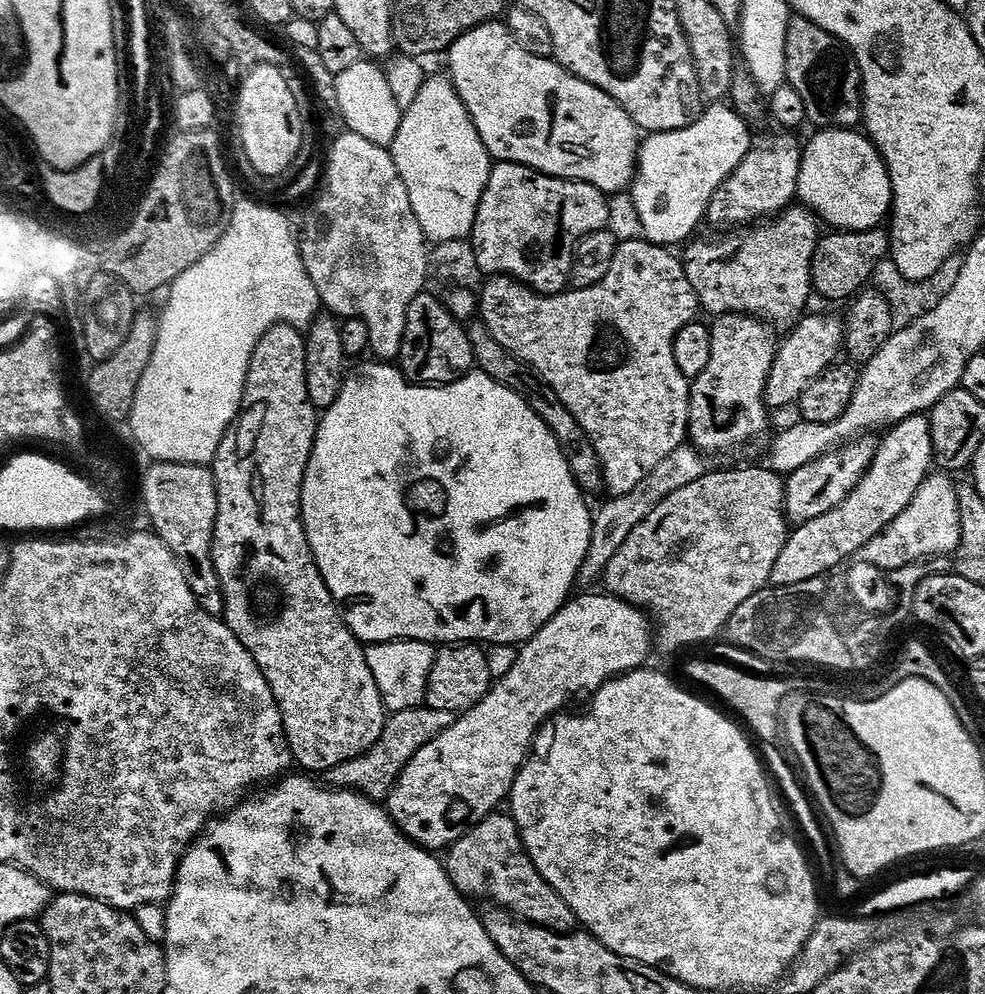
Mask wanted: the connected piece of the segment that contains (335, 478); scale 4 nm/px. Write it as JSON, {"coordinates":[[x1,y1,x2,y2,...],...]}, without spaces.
{"coordinates":[[364,364,345,375,336,401,323,413,316,429,316,441,302,486,300,518,318,570,340,605,348,629,361,644,417,640,429,646,468,646,473,642,484,646,523,646,559,614,573,595,576,575,582,572,584,559,592,550,594,512,584,501,586,493,576,481,569,453,560,437,552,432,549,421,515,390,483,374,469,374,463,380,443,386,421,386,403,378,384,380,384,368,380,364]]}

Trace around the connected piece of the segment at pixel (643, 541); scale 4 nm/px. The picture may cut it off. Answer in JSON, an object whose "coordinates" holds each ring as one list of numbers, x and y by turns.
{"coordinates":[[771,467,764,468,732,468,729,472,716,472,710,470,702,478,690,482,686,486,672,490,672,493,653,510,645,515,637,528,633,528,632,533,626,538,626,542,612,555,608,561,608,567,602,574,602,579,608,583,607,591,616,596,619,600,625,600,627,604,632,604,647,614,654,621,655,636,654,644,657,649,664,652,676,652,679,648,684,648,687,644,704,644,707,640,712,640,724,627,729,627,731,615,738,610,742,602,748,598,753,598,764,588,769,587,774,570,774,562,778,562,778,554,786,546,790,535,790,523,785,516,785,481,781,473,772,471]]}

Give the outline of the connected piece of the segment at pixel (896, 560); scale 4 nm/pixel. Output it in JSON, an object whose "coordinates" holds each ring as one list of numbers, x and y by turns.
{"coordinates":[[932,474,922,482,918,494,886,526,871,544,864,545,865,557,874,555,873,567,887,574,896,568,905,567,916,561,926,561,933,557,951,557,960,546,960,494,957,485,952,485,953,477,948,474]]}

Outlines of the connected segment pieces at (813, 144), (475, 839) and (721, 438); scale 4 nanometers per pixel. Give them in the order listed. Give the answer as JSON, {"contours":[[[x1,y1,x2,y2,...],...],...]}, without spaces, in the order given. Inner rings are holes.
{"contours":[[[826,128,815,133,812,141,803,145,804,157,798,174,799,203,817,217,829,229,841,232,868,232,871,228,881,227,889,219,892,210,892,183,888,167,880,157,872,141,863,131,851,128]],[[493,814,481,824,476,824,457,844,447,849,446,867,454,886,465,898,477,896,491,901,495,907,505,908,513,916,530,924,538,924,551,932,571,933,578,921,574,910,542,878,524,849,520,829,511,815]],[[718,316,710,327,710,363,698,379,691,381,688,419,691,443,704,454,732,452,767,430,770,409,764,402,764,391,778,347,778,340,772,337,773,329,755,316]]]}

